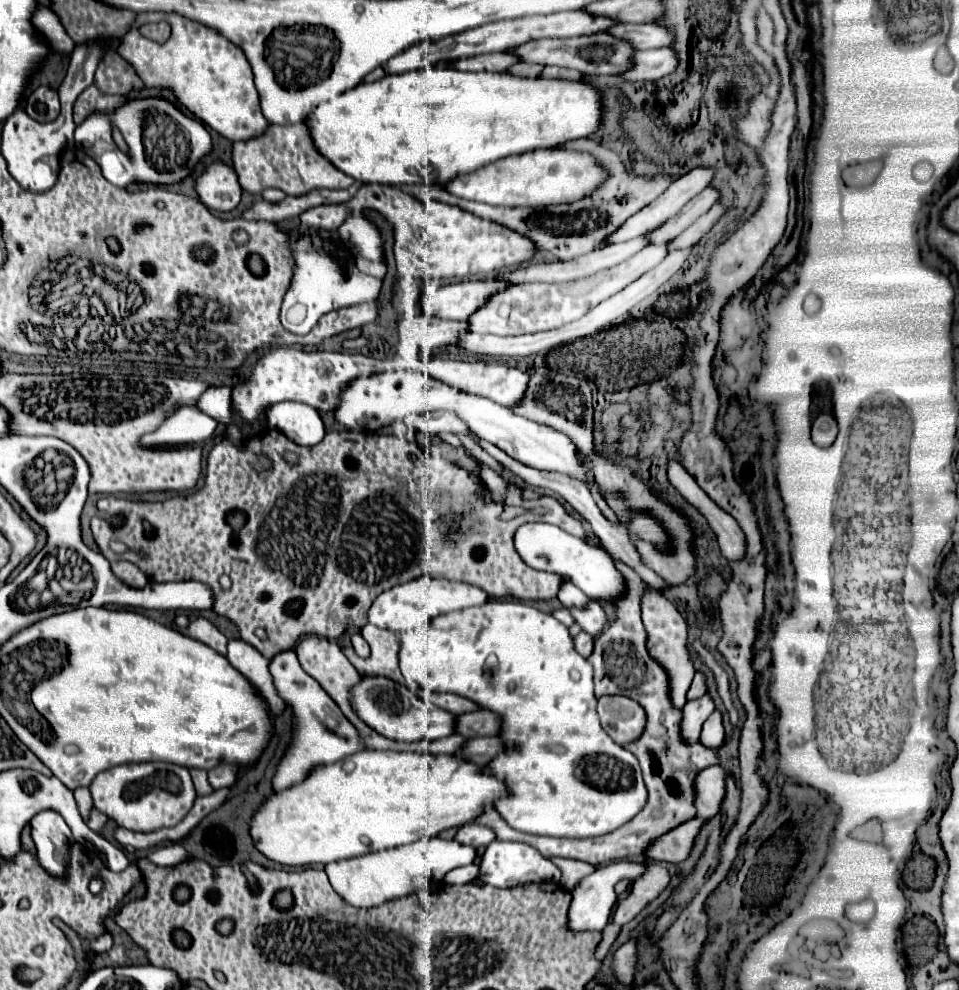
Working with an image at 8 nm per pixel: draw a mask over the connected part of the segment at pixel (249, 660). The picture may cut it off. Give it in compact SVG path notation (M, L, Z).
M231 640L227 660L235 670L239 670L253 686L257 687L266 699L274 716L281 715L286 706L273 686L271 674L267 674L267 660L255 652L253 646L247 646L243 640Z

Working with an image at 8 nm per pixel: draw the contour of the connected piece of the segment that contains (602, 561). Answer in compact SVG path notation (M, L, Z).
M527 522L515 532L515 550L523 558L523 562L535 570L559 574L561 578L573 582L581 592L585 592L591 600L615 600L621 596L623 578L615 570L611 556L599 546L587 544L577 536L567 534L559 526L545 522Z

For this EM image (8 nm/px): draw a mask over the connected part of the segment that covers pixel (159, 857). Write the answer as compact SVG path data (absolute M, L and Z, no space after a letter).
M171 844L171 846L159 848L159 850L153 850L151 854L147 854L147 860L151 860L155 866L161 866L161 868L177 866L187 858L189 858L189 852L179 844Z

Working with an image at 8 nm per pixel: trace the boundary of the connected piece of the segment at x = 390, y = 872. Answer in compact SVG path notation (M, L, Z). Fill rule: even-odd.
M419 840L413 844L405 844L399 848L389 848L383 852L371 852L349 860L339 860L335 864L327 864L325 872L333 886L333 890L355 908L375 908L383 902L407 896L409 878L425 876L427 880L441 882L447 872L459 866L467 866L475 860L475 848L463 846L455 840Z

